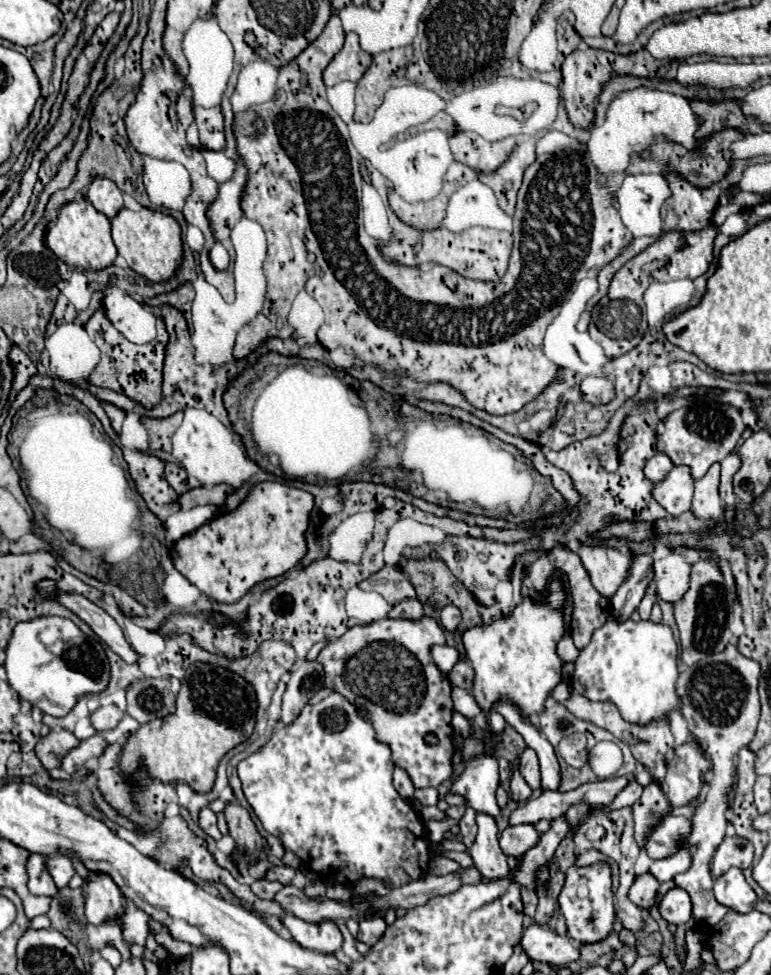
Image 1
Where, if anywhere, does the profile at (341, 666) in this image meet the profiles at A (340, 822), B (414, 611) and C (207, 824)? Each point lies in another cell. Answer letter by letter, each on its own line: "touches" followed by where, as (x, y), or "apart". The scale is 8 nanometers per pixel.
A: touches (370, 723)
B: touches (406, 618)
C: apart

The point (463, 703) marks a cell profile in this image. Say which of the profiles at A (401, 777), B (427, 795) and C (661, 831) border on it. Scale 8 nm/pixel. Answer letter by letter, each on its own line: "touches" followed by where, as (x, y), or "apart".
A: apart
B: apart
C: apart

